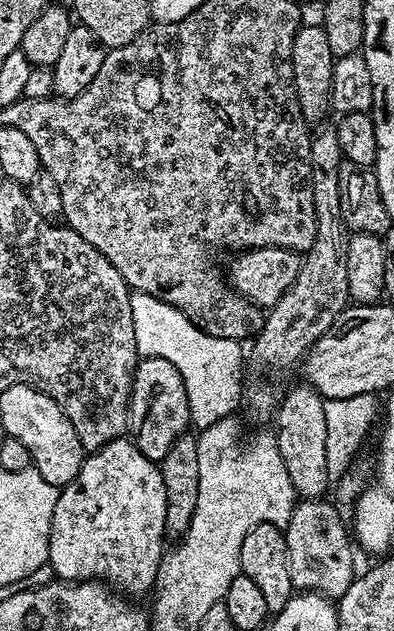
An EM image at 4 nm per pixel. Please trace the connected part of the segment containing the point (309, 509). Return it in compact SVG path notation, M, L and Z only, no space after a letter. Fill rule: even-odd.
M324 497L297 502L287 527L283 528L290 581L297 592L326 595L336 601L346 593L346 589L350 589L354 578L354 543L349 528L347 531L344 527L347 527L346 521L336 511L335 502Z

